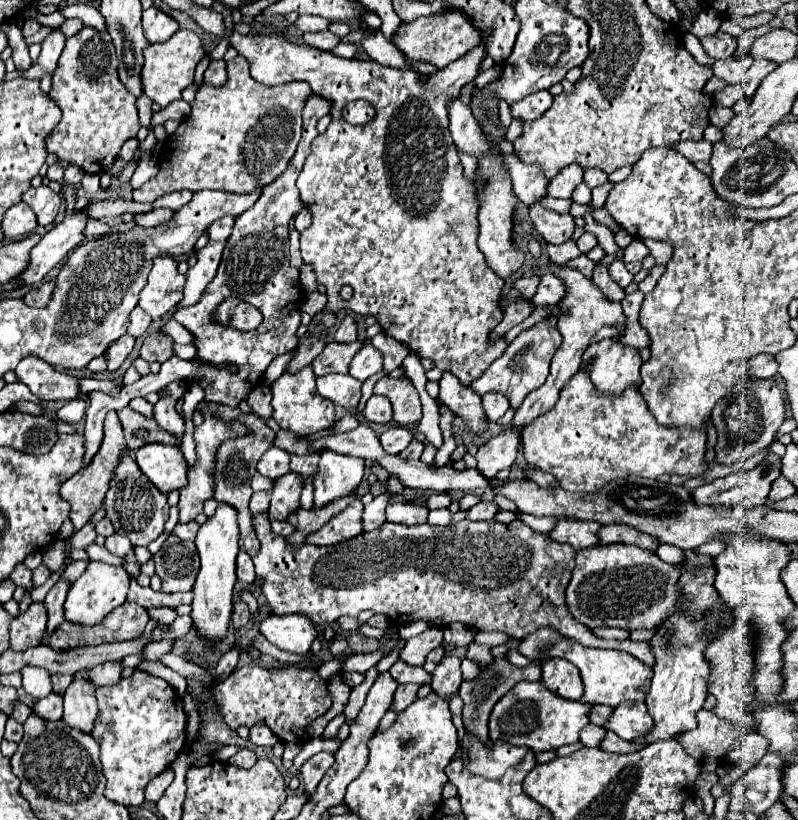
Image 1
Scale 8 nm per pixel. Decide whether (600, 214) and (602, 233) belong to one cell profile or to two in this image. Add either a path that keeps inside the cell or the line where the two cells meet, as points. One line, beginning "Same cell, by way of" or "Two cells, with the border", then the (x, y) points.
Two cells, with the border (590, 212), (598, 224), (601, 224), (602, 226), (607, 226), (607, 228), (609, 228), (611, 232), (615, 234)

